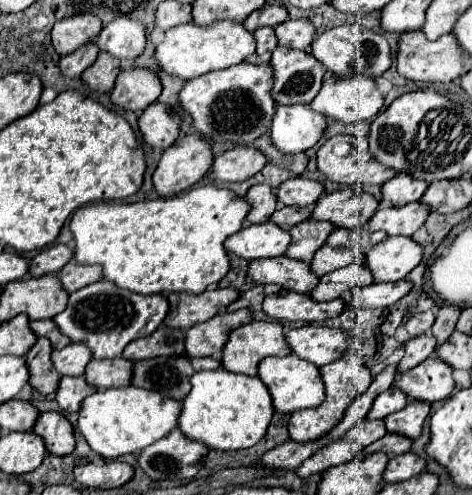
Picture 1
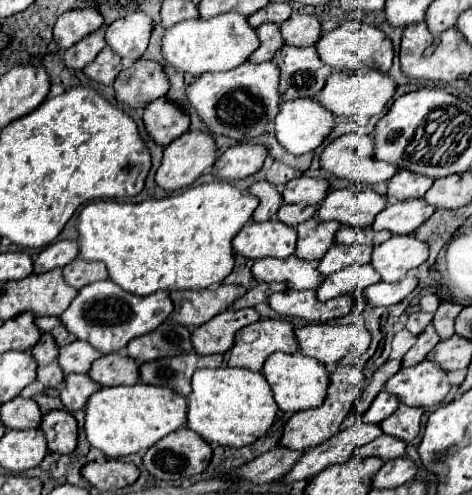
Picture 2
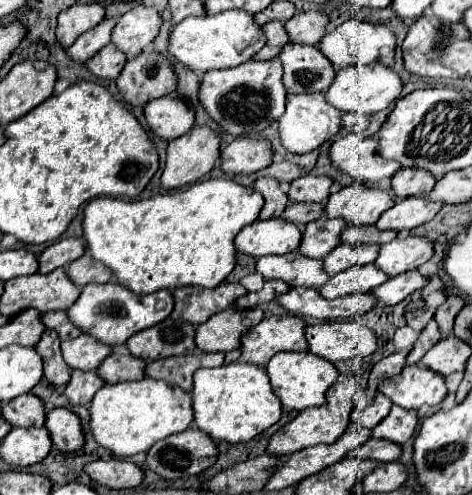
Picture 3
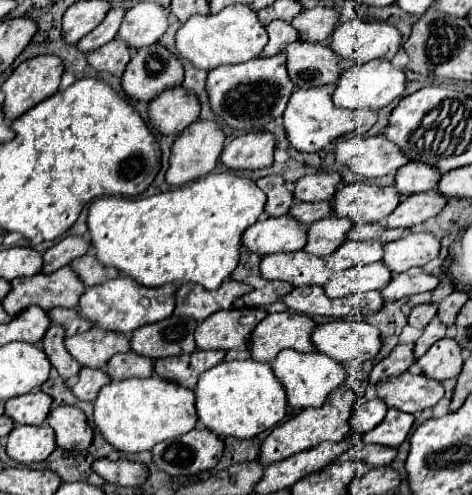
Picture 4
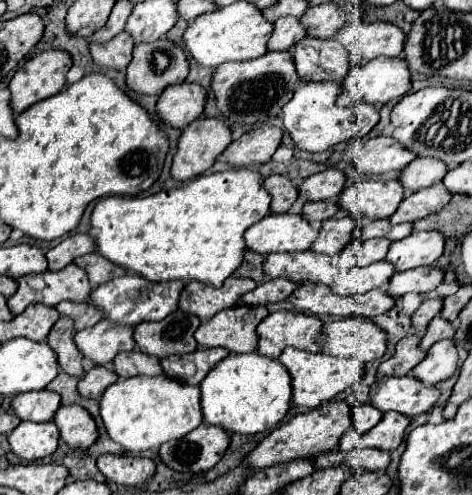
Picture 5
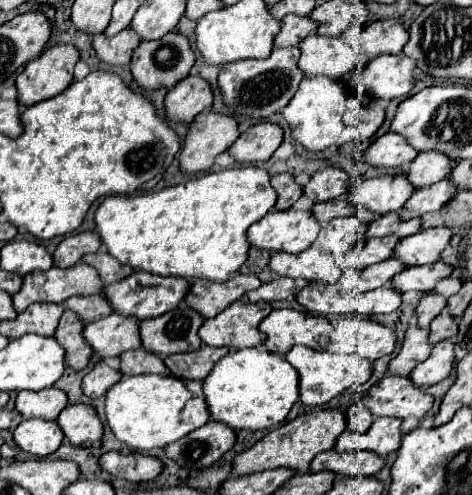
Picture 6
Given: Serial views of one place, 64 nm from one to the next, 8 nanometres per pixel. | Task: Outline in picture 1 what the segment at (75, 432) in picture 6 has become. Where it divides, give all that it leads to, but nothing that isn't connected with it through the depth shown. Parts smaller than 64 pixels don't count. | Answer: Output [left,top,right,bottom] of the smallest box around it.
[32,412,74,456]

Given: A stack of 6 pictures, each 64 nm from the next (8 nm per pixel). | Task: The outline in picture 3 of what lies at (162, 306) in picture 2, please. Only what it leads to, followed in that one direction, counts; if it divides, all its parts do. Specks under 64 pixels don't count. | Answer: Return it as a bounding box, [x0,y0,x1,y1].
[66,284,174,346]

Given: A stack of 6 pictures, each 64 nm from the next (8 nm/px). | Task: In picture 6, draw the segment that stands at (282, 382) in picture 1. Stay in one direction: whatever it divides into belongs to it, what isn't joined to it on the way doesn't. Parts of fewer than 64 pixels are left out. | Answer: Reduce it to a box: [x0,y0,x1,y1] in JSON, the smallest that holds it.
[284,346,372,406]

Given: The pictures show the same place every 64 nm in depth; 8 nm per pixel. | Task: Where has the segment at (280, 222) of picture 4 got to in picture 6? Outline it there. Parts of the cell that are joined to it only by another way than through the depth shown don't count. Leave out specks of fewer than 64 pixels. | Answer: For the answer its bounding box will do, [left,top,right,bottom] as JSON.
[248,210,320,252]

